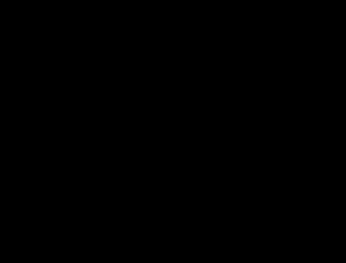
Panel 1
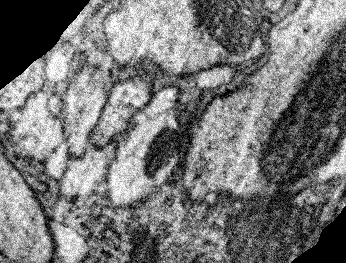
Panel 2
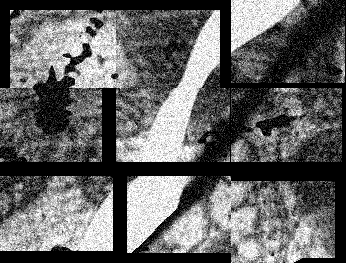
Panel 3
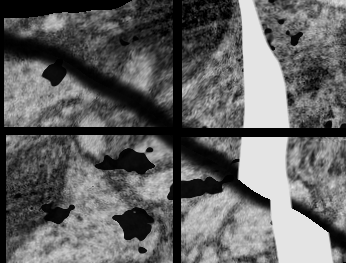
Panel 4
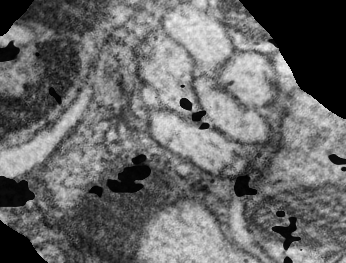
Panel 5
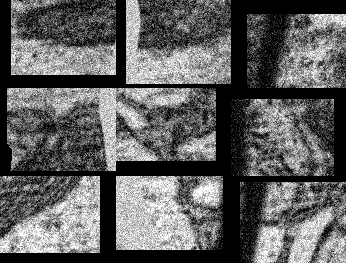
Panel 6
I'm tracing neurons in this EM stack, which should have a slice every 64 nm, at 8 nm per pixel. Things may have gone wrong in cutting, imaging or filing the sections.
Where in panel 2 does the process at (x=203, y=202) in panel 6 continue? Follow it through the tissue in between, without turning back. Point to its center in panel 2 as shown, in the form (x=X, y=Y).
(x=125, y=98)

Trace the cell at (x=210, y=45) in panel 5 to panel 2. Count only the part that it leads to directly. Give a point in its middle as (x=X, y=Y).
(x=38, y=130)

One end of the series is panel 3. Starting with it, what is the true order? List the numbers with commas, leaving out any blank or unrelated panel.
3, 5, 6, 4, 2

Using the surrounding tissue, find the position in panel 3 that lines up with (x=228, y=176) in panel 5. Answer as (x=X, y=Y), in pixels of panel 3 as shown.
(x=132, y=139)

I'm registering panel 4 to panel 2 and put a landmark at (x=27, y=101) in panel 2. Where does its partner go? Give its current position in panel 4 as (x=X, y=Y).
(x=247, y=258)

